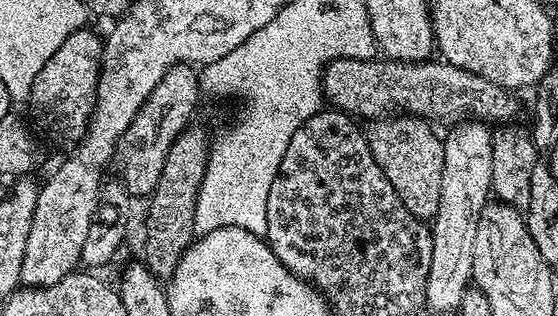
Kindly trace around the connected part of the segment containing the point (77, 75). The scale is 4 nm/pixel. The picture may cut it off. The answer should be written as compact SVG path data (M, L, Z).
M83 26L64 38L60 50L56 50L56 54L44 62L44 70L36 74L28 101L28 109L34 115L35 122L65 150L73 149L81 142L86 127L90 125L90 116L94 113L104 40L101 35L97 36L88 29Z

